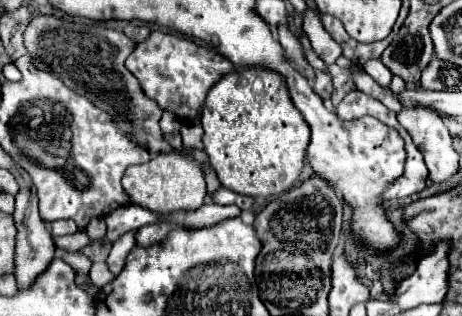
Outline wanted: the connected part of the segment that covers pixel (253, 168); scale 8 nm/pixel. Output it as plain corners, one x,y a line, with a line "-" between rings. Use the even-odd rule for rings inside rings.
246,66
222,76
202,106
204,150
224,188
246,196
278,196
290,190
306,160
310,128
290,102
286,80
274,70

